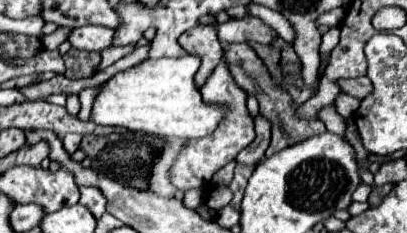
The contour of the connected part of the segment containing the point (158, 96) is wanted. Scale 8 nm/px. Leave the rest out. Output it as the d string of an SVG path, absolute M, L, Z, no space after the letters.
M157 29L148 56L142 63L120 71L102 83L92 105L90 121L96 125L114 125L150 135L174 135L180 139L210 135L224 119L226 109L204 103L200 91L194 87L194 73L200 67L200 59L192 55L164 58L164 39L158 35Z

